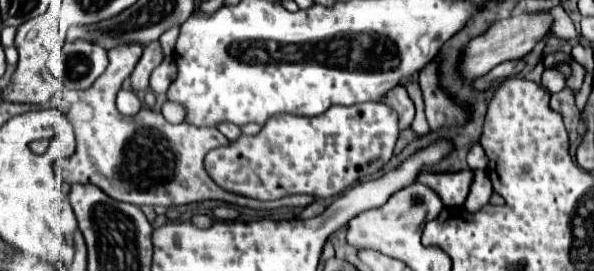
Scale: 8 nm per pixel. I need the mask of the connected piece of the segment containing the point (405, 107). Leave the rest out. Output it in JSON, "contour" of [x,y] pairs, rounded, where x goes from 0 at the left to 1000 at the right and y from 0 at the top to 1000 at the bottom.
{"contour":[[[668,321],[662,328],[662,343],[655,343],[655,358],[648,358],[652,387],[658,387],[668,417],[672,417],[672,446],[675,446],[675,476],[689,469],[692,461],[692,424],[695,424],[695,387],[692,387],[692,365],[685,351],[685,328],[682,321]]]}

